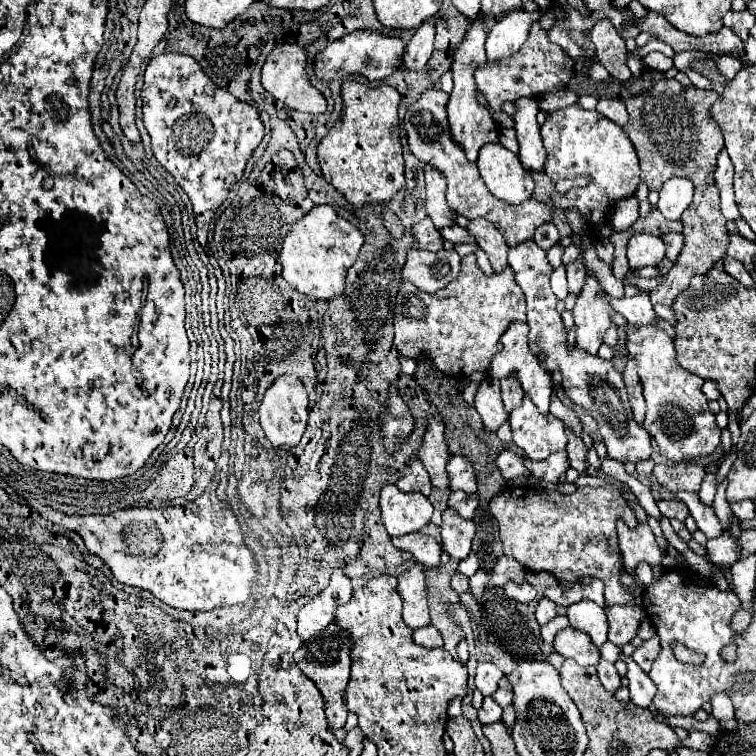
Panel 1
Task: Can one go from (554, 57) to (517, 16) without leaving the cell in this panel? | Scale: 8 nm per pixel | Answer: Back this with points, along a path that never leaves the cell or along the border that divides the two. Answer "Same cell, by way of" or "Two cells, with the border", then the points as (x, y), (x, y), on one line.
Two cells, with the border (488, 60), (502, 60), (515, 55), (525, 44), (525, 41), (527, 41), (531, 25), (538, 22)

